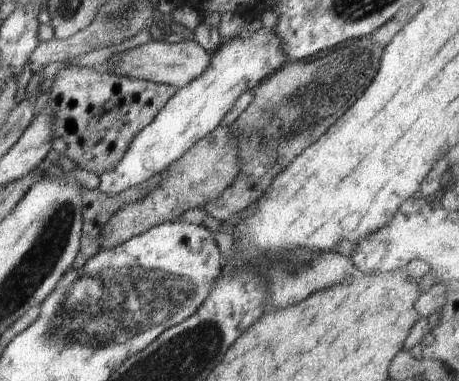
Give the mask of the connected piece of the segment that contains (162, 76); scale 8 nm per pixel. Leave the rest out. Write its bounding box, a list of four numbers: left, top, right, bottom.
[96,38,211,90]

